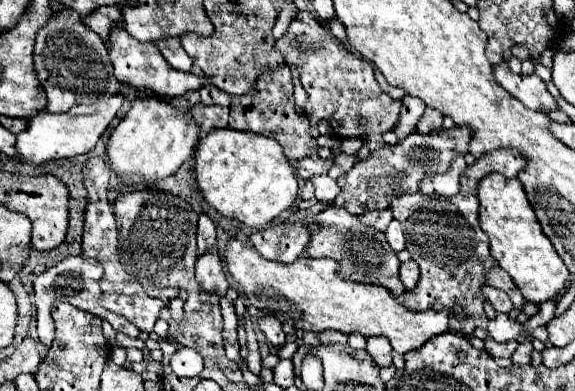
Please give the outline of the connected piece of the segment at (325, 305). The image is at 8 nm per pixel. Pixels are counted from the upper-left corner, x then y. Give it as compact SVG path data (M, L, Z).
M229 240L225 248L225 260L229 274L243 286L243 294L253 304L259 308L263 314L273 314L281 324L291 324L297 330L303 332L325 332L325 330L339 330L345 336L359 332L365 338L371 336L387 336L393 350L399 354L407 354L411 350L421 348L427 340L433 336L439 336L443 332L449 332L449 320L451 320L451 310L439 310L439 312L413 312L407 310L399 298L395 298L387 288L375 286L375 284L361 284L361 282L345 282L341 280L337 272L337 262L331 258L309 258L309 256L299 256L293 264L281 264L263 258L253 246L247 246L239 240Z

